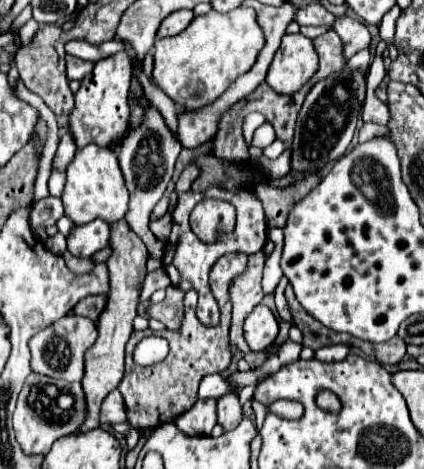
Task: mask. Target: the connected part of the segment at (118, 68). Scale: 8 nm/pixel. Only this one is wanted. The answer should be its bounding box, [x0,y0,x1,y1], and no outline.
[70,50,132,150]

